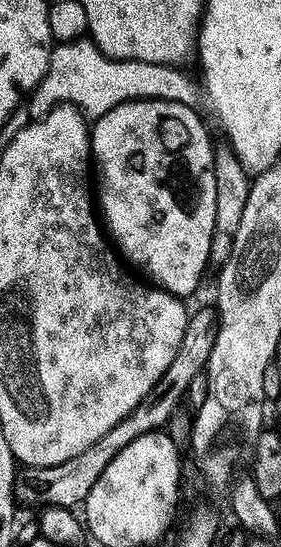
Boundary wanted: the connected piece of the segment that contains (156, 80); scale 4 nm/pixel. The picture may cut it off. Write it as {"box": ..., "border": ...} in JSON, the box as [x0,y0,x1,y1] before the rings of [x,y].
{"box":[27,39,197,120],"border":[[[92,39],[66,40],[58,43],[49,59],[49,69],[27,100],[29,120],[43,118],[52,108],[68,102],[80,108],[86,117],[107,114],[124,100],[174,100],[184,104],[196,101],[197,88],[187,73],[172,64],[152,64],[134,60],[113,60],[105,56]]]}

